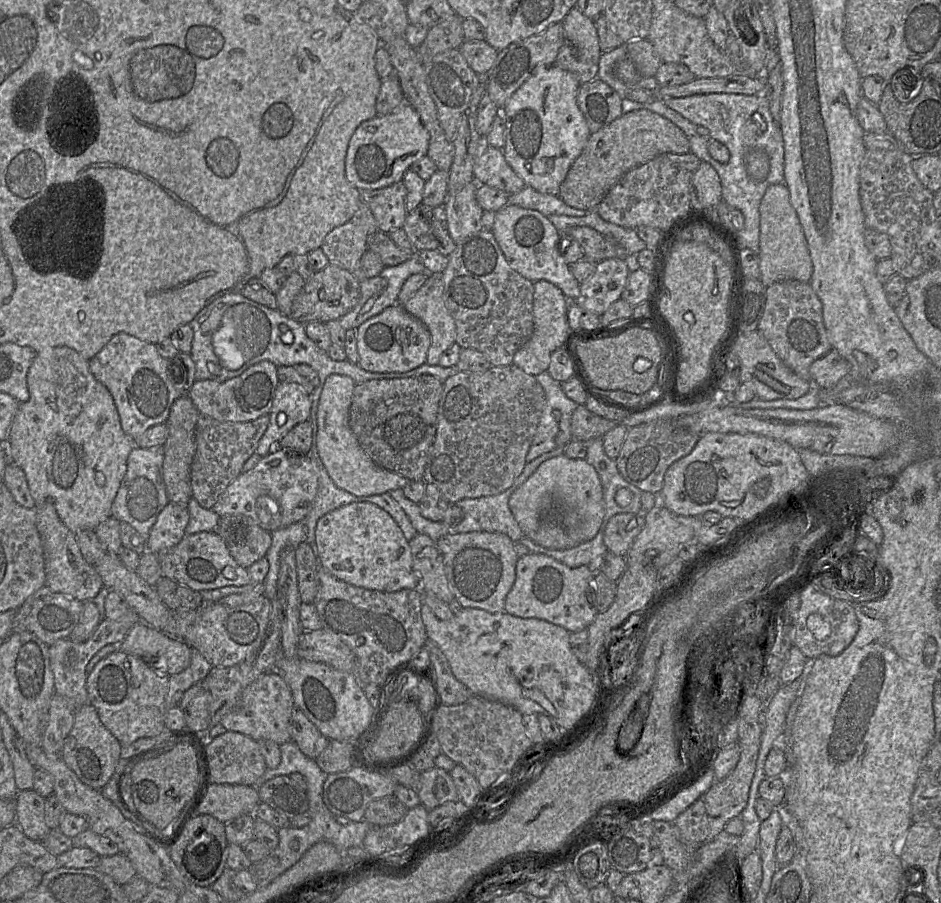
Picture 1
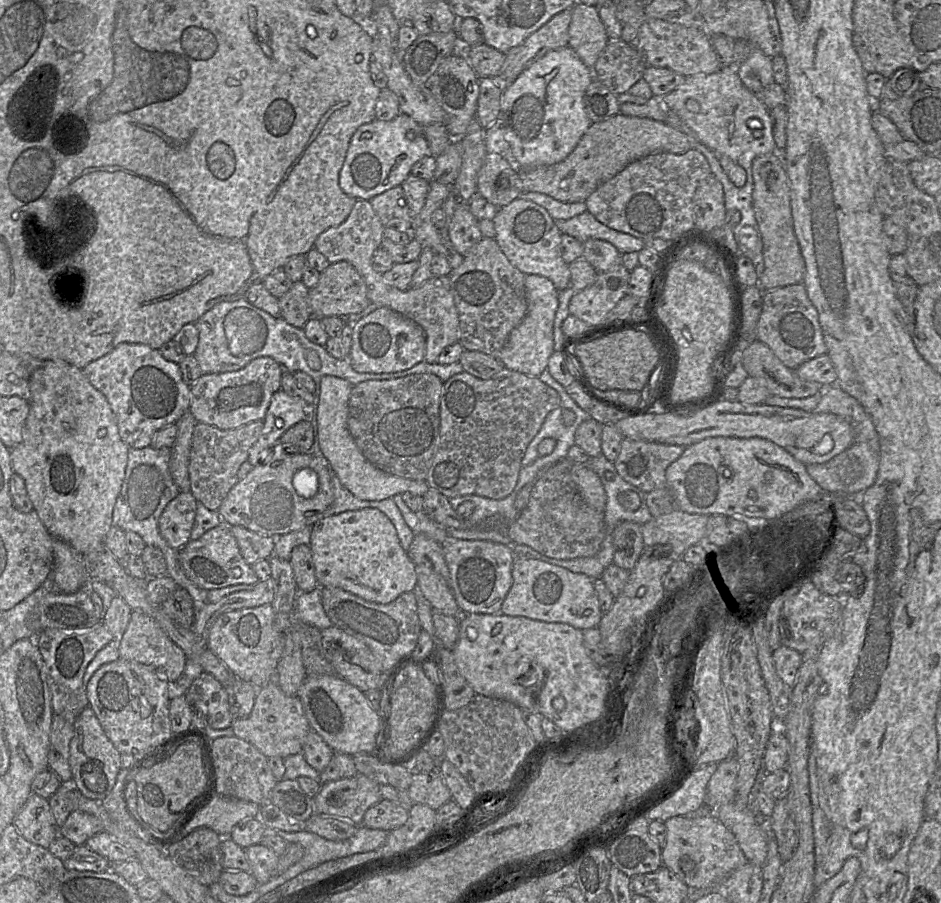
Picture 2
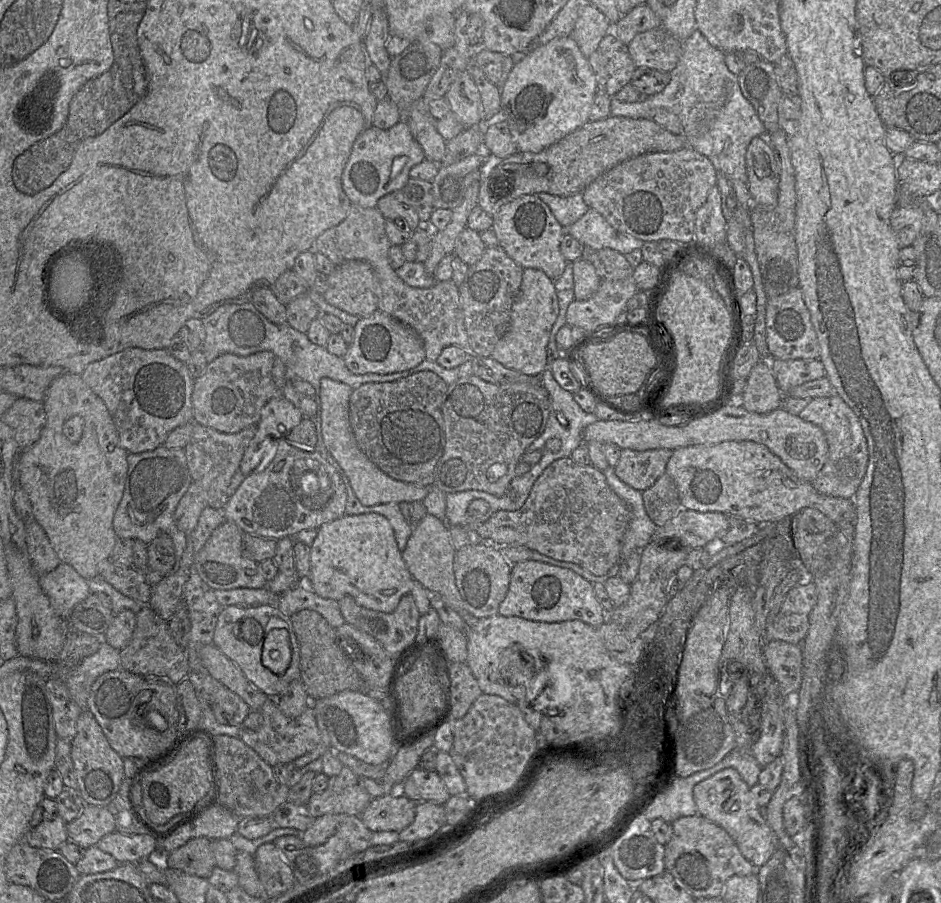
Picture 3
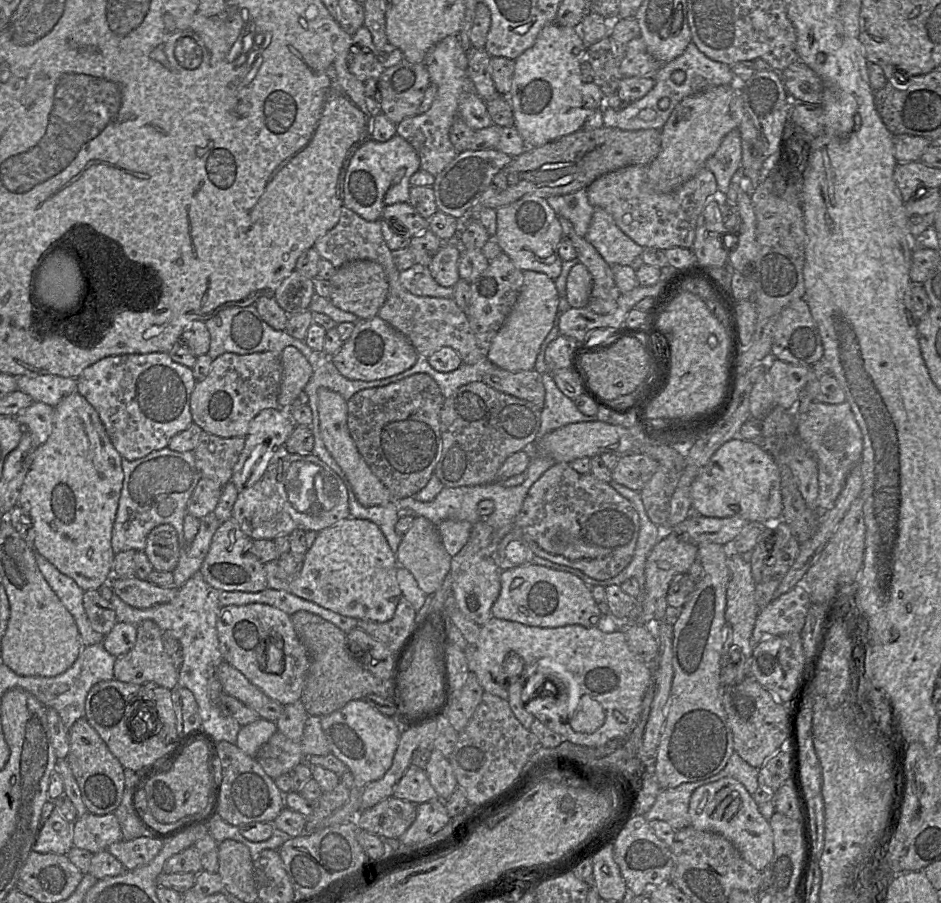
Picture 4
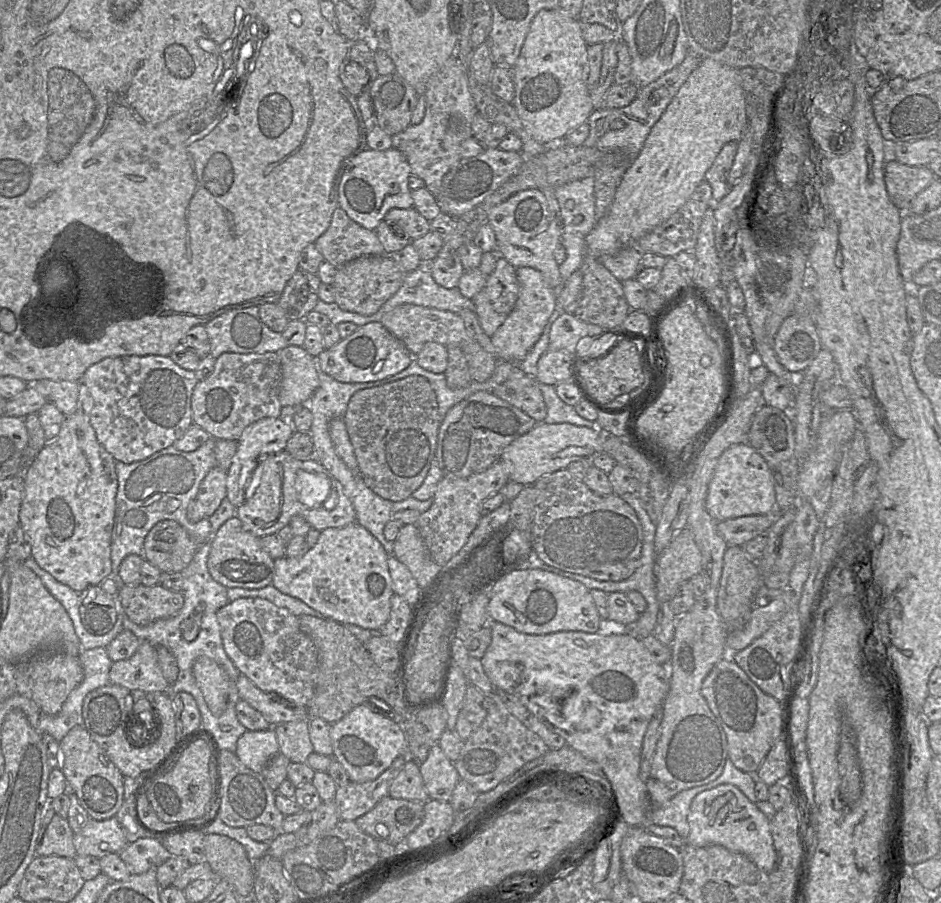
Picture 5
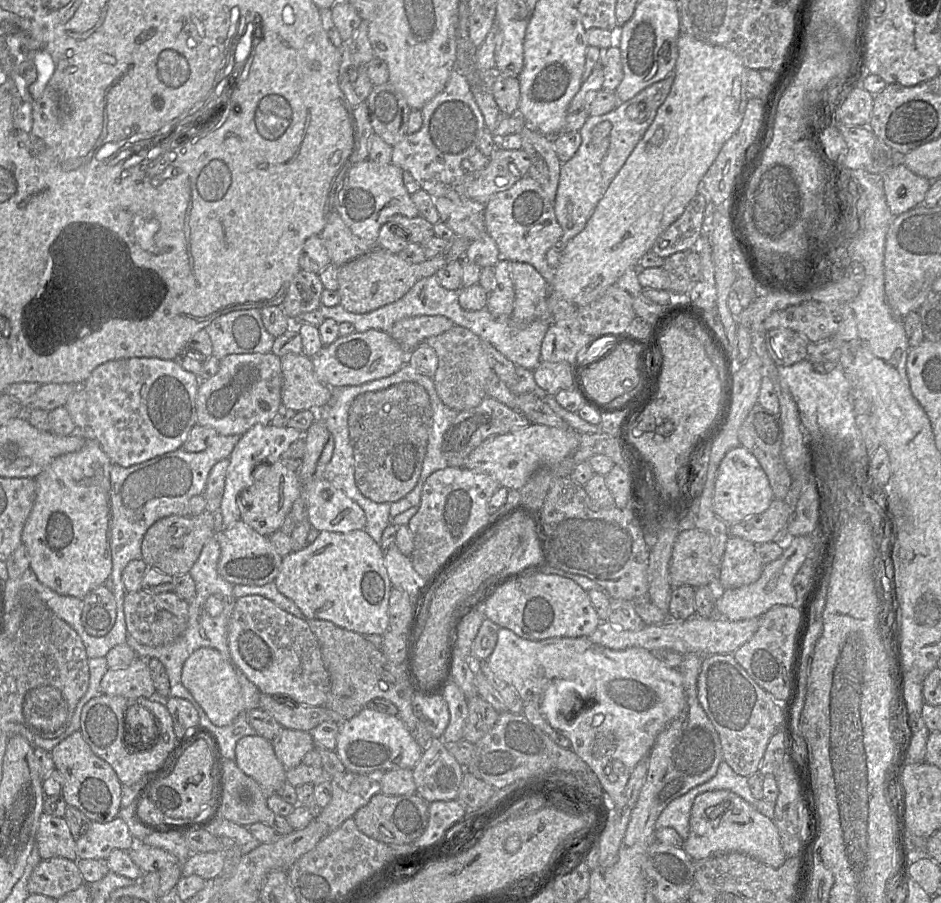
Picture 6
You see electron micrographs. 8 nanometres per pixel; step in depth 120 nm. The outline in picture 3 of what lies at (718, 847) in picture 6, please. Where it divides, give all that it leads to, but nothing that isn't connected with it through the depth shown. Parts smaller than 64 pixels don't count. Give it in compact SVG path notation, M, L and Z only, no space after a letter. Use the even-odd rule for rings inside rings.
M725 768L693 788L693 798L698 814L723 828L734 840L741 854L756 868L762 867L776 850L776 842L766 819L760 814L760 807L753 798L750 787L734 768Z

